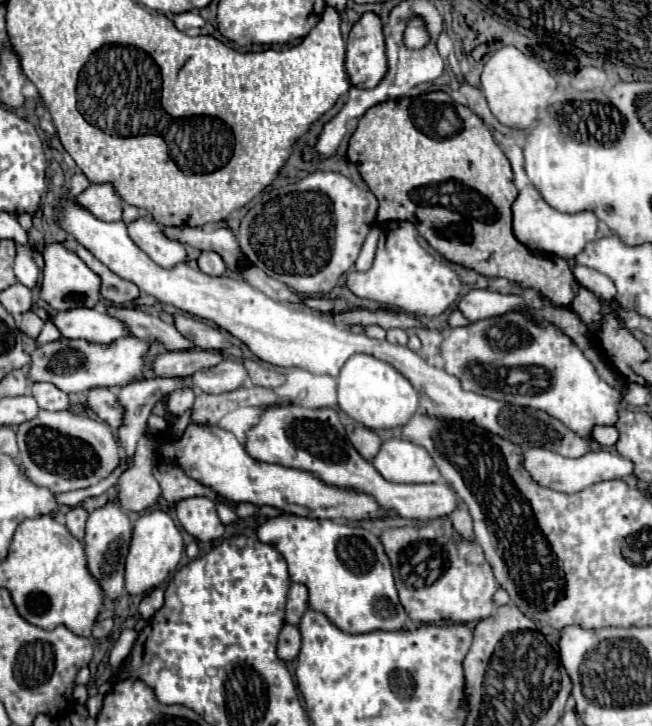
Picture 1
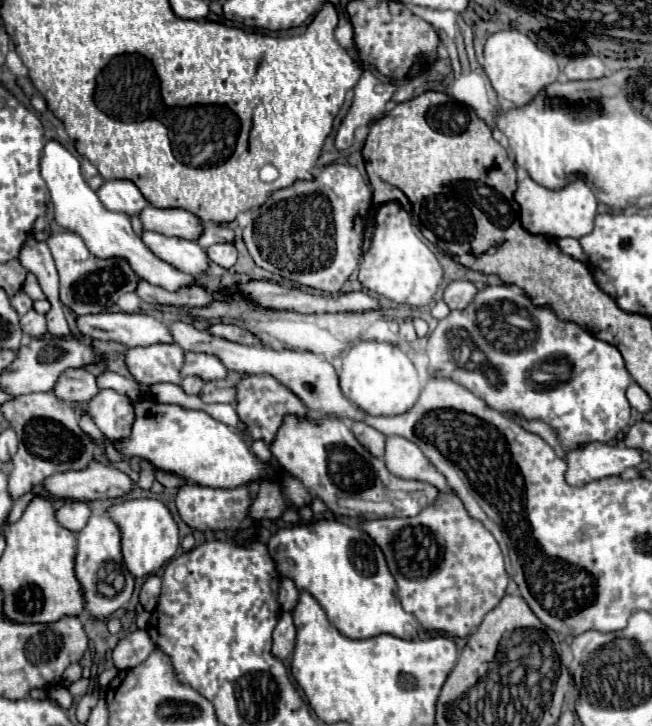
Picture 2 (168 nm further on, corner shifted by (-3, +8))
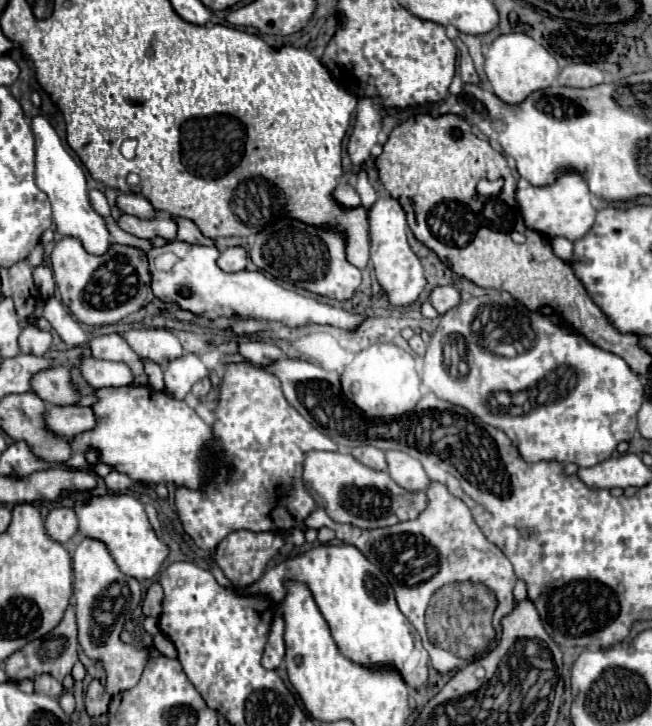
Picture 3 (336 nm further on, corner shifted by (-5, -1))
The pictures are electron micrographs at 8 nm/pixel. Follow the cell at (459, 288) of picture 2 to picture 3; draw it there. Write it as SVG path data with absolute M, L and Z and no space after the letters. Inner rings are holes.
M448 285L448 287L436 287L432 291L432 295L430 295L430 303L434 305L434 309L440 315L444 315L446 311L454 309L456 305L460 305L460 291L456 287L452 287L452 285Z

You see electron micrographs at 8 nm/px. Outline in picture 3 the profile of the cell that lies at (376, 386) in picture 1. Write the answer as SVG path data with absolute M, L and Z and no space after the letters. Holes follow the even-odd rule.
M370 345L360 351L340 375L342 391L368 417L400 417L410 413L422 397L414 357L396 345Z

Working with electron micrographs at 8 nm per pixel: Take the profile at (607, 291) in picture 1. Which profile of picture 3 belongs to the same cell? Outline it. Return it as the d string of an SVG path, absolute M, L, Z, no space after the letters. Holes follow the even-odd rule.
M554 237L552 249L554 249L554 255L560 257L562 261L572 261L572 255L574 255L574 243L572 241L566 241L564 237Z

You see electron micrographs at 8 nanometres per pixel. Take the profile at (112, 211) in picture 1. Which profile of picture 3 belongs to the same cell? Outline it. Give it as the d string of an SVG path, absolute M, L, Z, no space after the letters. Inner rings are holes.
M122 193L122 195L118 195L116 205L118 205L120 213L126 213L126 215L134 215L140 219L154 217L154 207L142 195L124 195Z

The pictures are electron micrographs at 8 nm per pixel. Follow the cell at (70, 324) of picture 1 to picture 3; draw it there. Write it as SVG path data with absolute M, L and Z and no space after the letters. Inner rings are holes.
M130 329L120 337L136 351L140 359L148 359L166 367L172 359L182 355L182 345L168 329Z

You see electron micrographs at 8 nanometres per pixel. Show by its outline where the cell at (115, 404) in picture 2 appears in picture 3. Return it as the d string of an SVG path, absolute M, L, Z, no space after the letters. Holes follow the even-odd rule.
M50 407L50 413L46 413L46 421L50 421L50 429L54 433L62 433L62 437L76 437L84 431L90 431L96 427L96 415L92 407Z

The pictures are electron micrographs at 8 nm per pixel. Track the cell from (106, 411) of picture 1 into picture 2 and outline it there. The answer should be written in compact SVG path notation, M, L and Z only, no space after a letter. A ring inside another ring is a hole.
M68 368L68 372L60 374L60 380L56 380L54 394L64 402L88 402L94 394L98 394L100 388L96 384L96 376L92 376L84 368Z

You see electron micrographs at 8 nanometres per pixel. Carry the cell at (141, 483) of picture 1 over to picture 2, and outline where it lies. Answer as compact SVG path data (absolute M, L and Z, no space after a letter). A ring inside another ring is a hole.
M92 460L88 468L80 472L56 472L44 480L42 488L56 498L70 500L96 500L96 498L118 498L134 488L134 482L120 472L98 460Z

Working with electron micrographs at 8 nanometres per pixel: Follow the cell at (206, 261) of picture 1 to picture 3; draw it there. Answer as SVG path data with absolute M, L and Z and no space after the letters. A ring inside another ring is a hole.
M228 247L226 251L220 253L218 257L218 267L222 271L234 273L234 271L242 271L246 267L246 251L242 247Z

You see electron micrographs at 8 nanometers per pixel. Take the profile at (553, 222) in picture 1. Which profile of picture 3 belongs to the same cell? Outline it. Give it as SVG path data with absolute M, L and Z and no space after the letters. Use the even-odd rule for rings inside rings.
M564 171L556 179L554 185L546 185L546 187L532 187L530 185L522 191L516 191L516 201L518 201L518 207L522 211L526 227L546 235L548 239L566 237L570 241L578 241L594 225L596 209L592 205L592 195L588 191L586 181L574 171Z

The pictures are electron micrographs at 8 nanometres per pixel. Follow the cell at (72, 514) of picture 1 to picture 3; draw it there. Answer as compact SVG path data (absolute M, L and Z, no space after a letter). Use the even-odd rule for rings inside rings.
M66 507L52 509L50 515L46 517L46 533L58 543L70 541L78 533L78 517L74 509Z

